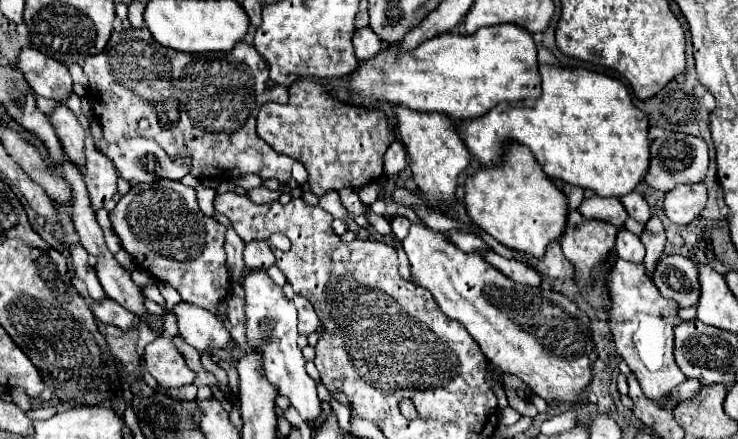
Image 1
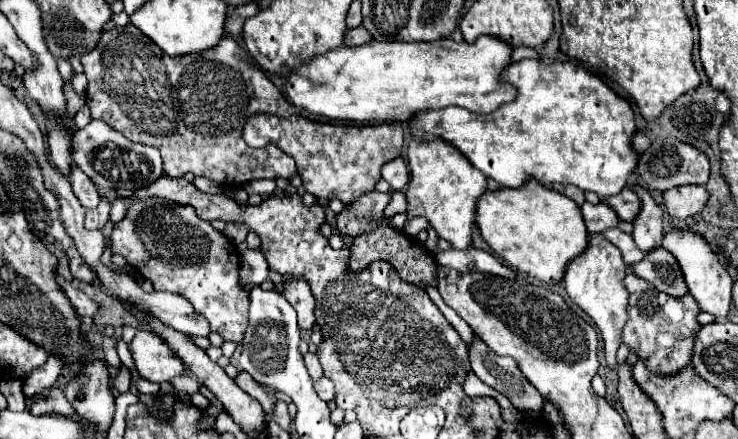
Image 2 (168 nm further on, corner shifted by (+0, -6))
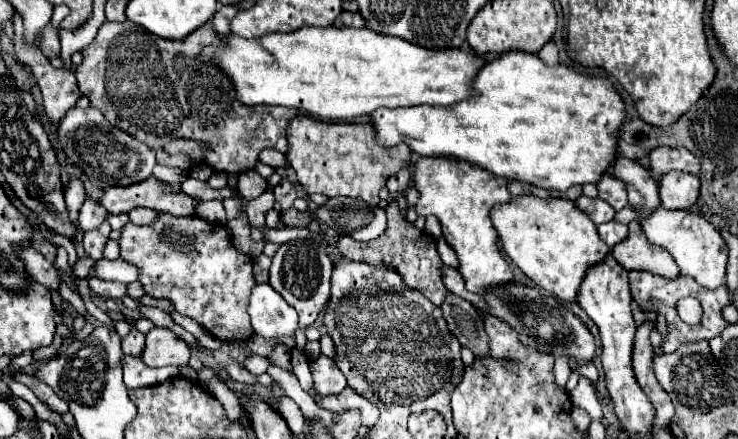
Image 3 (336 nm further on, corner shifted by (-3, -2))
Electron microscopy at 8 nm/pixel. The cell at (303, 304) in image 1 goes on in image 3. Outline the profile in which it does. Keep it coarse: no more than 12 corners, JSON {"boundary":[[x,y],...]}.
{"boundary":[[309,239],[283,243],[269,285],[313,325],[333,261]]}

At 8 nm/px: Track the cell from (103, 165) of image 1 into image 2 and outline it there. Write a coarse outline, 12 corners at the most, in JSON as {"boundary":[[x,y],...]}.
{"boundary":[[110,201],[86,213],[88,229],[102,229],[110,221]]}

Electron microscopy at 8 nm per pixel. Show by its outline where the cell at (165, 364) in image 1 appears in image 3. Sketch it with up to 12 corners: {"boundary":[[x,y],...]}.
{"boundary":[[165,327],[145,335],[141,361],[153,369],[183,367],[191,351]]}

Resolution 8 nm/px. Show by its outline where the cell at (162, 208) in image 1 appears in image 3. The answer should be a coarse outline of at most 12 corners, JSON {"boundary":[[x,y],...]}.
{"boundary":[[157,213],[121,259],[221,341],[247,341],[253,259],[225,225]]}

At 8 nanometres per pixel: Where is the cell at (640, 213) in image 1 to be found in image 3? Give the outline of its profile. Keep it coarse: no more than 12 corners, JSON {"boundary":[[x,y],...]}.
{"boundary":[[613,175],[597,183],[599,197],[615,211],[627,207],[627,187]]}

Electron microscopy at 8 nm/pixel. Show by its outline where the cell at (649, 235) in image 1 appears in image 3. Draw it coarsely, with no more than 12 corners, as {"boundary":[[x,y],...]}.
{"boundary":[[617,157],[609,173],[627,185],[643,217],[661,207],[659,187],[641,163]]}

